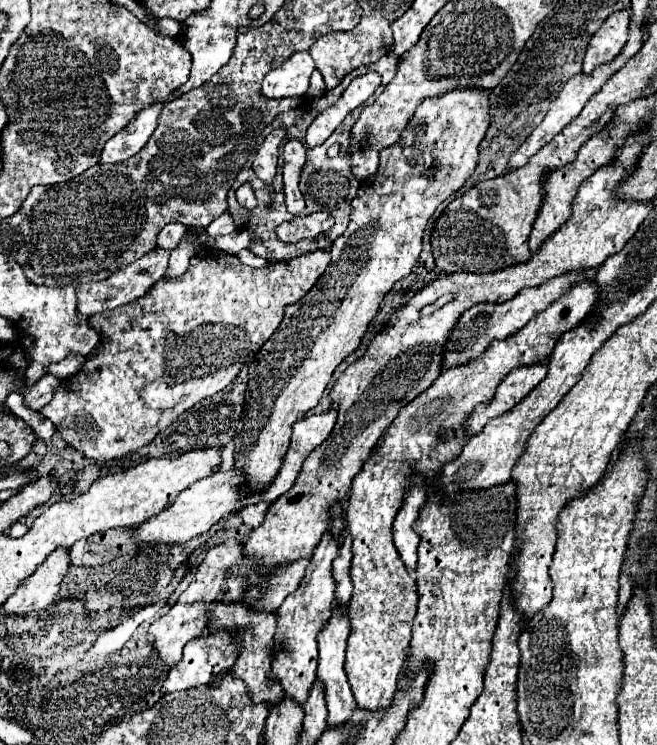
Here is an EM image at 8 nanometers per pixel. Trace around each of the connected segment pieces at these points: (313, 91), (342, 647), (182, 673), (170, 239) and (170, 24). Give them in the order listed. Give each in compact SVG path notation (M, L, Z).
M314 70L312 72L312 76L310 76L310 92L308 92L308 96L322 96L326 92L326 86L324 86L324 80L322 80L322 74L318 72L318 70Z
M338 606L332 610L330 622L326 622L326 628L320 630L318 634L318 644L320 644L320 660L318 660L318 680L324 686L326 694L326 708L328 708L328 728L338 728L350 720L350 714L358 708L354 702L354 696L350 694L350 684L344 672L344 652L346 652L346 638L350 634L350 622L348 616L338 610Z
M220 632L220 634L202 634L200 638L190 640L190 644L184 648L184 658L180 660L180 664L176 664L168 676L166 682L162 684L162 694L166 692L182 692L182 690L190 690L202 684L210 684L210 680L222 672L228 670L234 664L236 658L236 646L234 640L228 632Z
M166 224L158 234L158 246L166 252L172 252L178 246L180 238L184 236L184 230L186 230L186 226L182 226L182 224Z
M158 18L158 32L166 36L178 34L178 22L172 18Z

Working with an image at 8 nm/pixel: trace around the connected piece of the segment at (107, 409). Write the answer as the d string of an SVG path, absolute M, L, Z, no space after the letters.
M204 248L196 252L182 276L160 280L146 296L90 318L100 336L106 338L106 344L96 356L86 358L78 374L62 382L52 402L40 412L54 422L58 434L70 446L92 460L116 460L146 446L196 402L224 390L240 368L254 360L260 346L280 326L284 308L298 302L316 284L328 262L330 254L316 250L292 260L268 262L264 268L250 268L238 256L220 250Z

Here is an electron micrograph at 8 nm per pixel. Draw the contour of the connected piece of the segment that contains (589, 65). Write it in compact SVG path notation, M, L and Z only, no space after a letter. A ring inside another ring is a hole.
M618 10L612 12L606 22L598 28L598 32L592 36L586 56L584 56L584 66L582 70L588 74L592 68L610 62L618 56L622 46L626 44L628 38L628 22L630 22L630 12L628 10Z

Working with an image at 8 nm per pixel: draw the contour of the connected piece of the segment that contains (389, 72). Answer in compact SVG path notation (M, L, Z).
M390 52L390 54L386 54L386 58L382 58L382 60L378 60L376 64L372 64L370 68L374 68L380 76L382 76L382 84L378 86L378 90L376 90L376 94L366 102L366 104L370 104L382 90L384 90L384 86L394 78L394 74L396 74L396 64L398 64L398 58Z

